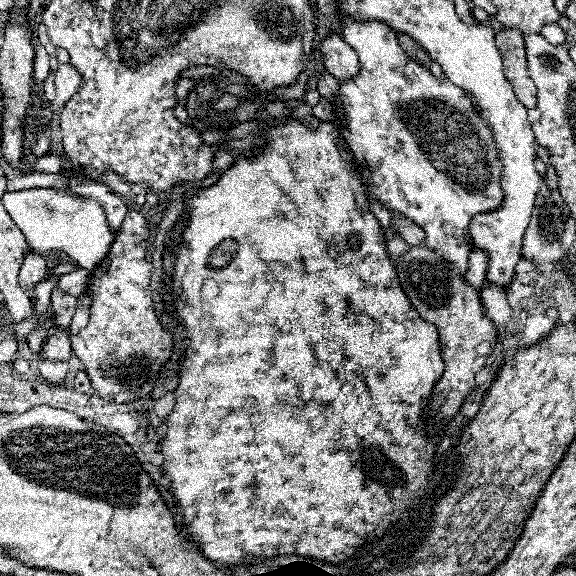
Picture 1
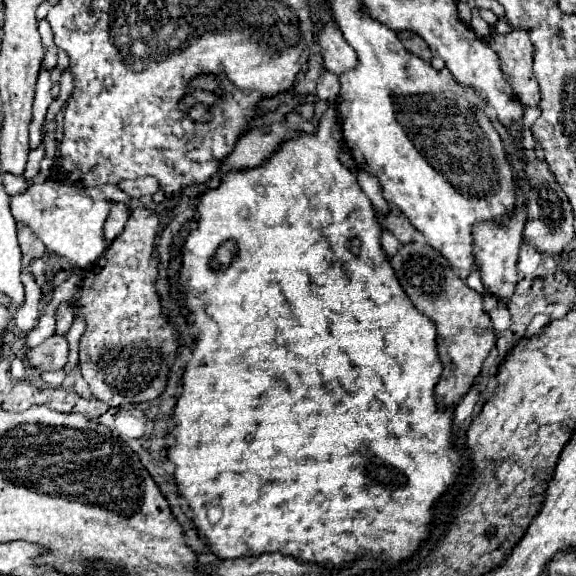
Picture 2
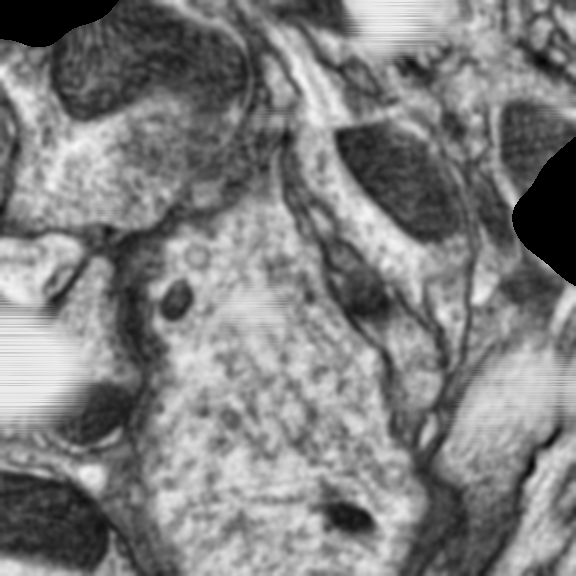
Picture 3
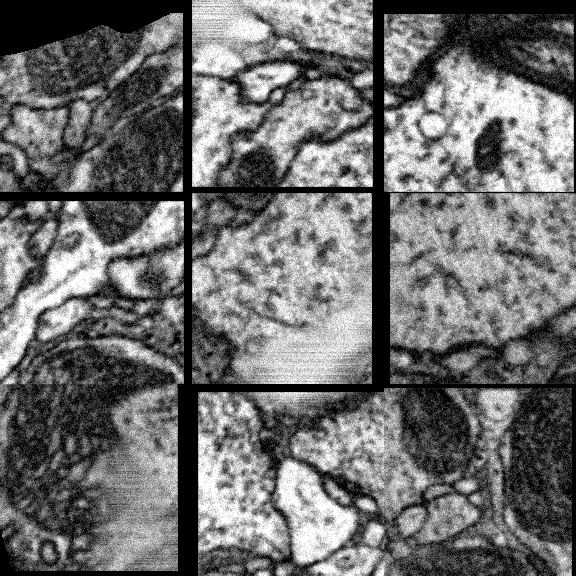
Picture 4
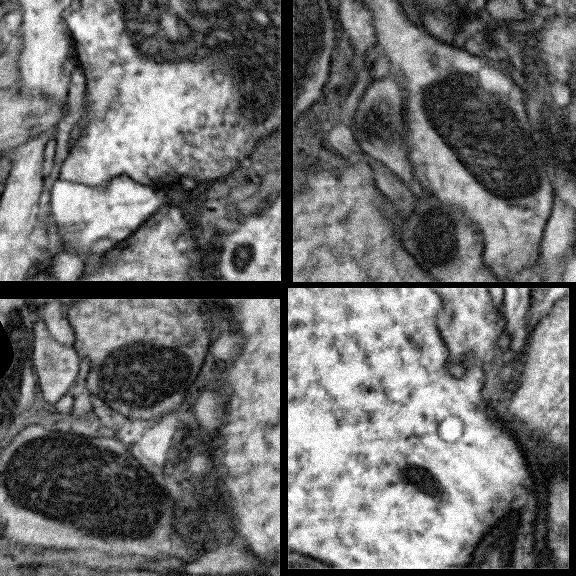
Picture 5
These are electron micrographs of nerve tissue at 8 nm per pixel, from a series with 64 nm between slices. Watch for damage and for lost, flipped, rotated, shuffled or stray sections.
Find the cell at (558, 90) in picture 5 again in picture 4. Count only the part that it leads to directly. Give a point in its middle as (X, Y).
(81, 111)

